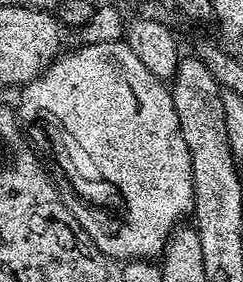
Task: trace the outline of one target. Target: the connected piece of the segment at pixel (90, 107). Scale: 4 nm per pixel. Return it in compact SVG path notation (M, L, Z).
M111 40L101 44L84 44L71 52L65 51L53 60L49 68L43 73L23 85L20 96L20 108L18 116L25 125L32 124L36 132L44 131L44 136L48 139L48 144L52 147L52 152L56 155L56 164L64 171L64 176L72 180L76 187L76 192L80 196L88 199L88 204L96 208L96 216L101 224L91 224L87 227L86 236L90 243L102 253L103 256L111 256L117 262L127 262L129 260L142 260L145 258L156 258L163 253L168 245L168 239L176 231L180 220L184 215L192 212L192 171L190 170L190 150L186 146L186 138L182 138L182 130L178 126L178 114L174 110L172 93L169 85L150 74L146 66L142 66L141 60L134 55L134 50L124 40Z

